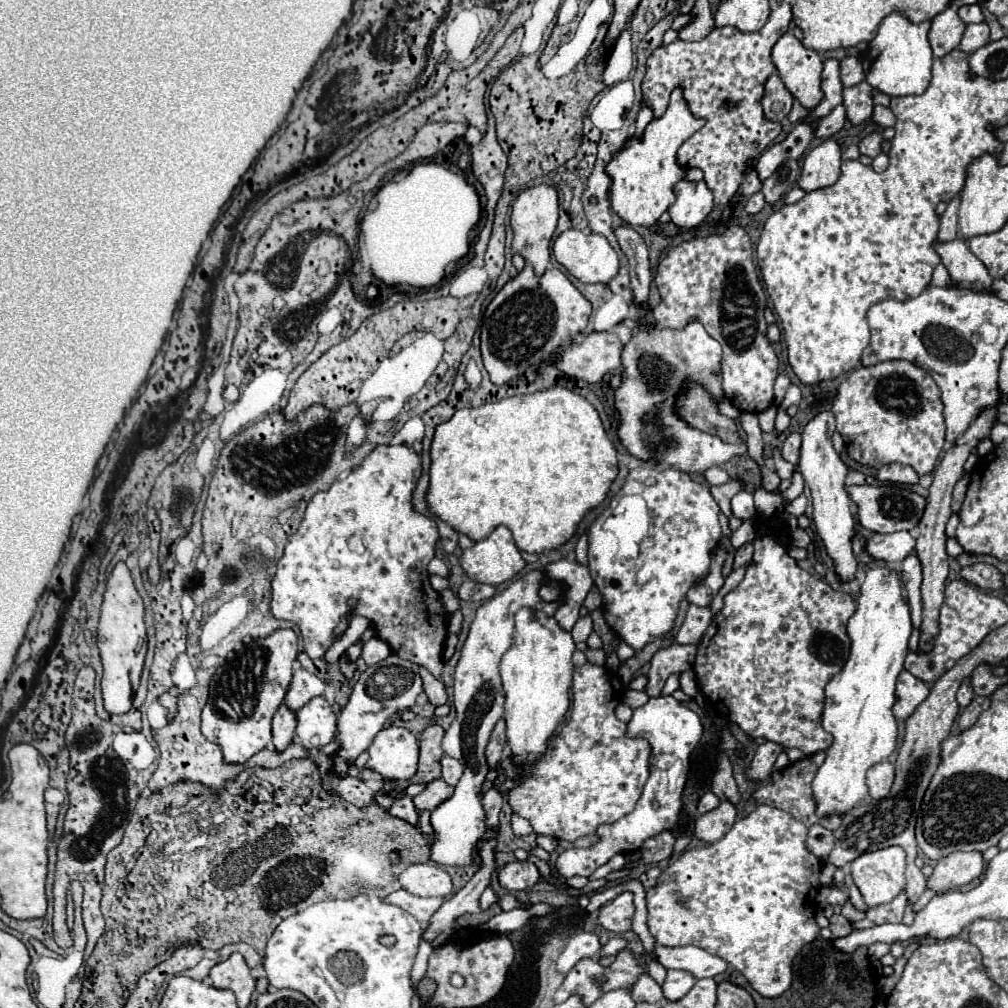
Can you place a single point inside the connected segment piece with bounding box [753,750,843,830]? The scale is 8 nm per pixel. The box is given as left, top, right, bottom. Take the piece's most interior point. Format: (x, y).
(789, 789)

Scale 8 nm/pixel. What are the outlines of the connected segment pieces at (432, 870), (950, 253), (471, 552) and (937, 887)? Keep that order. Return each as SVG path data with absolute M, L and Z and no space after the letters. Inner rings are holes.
M411 864L399 874L399 882L403 890L413 896L429 898L429 896L449 896L453 890L451 876L441 870L437 864Z
M951 240L951 242L935 242L935 252L941 256L941 264L949 270L951 280L957 286L973 288L977 292L989 292L991 288L991 276L987 274L987 268L979 258L975 258L963 240Z
M497 526L491 536L463 550L461 566L471 580L497 586L523 570L525 560L521 558L509 528Z
M953 852L937 862L927 886L935 892L947 892L965 886L983 874L985 860L981 852Z

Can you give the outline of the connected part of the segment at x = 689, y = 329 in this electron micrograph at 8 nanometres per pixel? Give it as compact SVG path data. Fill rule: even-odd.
M693 320L683 330L665 330L657 326L643 326L635 332L623 348L623 384L615 390L615 408L621 414L619 438L621 444L639 460L657 458L663 464L679 466L683 472L701 474L711 466L721 466L733 456L745 454L745 444L725 444L717 436L689 428L673 412L675 394L685 380L701 384L711 396L723 398L719 360L721 344L713 340L701 324Z

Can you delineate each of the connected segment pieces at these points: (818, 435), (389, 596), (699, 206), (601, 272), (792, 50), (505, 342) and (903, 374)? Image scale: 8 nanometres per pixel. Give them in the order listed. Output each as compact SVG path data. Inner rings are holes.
M819 412L803 430L801 438L801 458L799 458L799 472L805 478L805 484L811 488L811 498L813 498L813 524L817 534L821 536L827 554L833 560L835 572L843 582L849 582L855 578L859 562L857 556L853 554L853 538L855 538L855 520L851 512L851 500L845 490L845 476L847 476L847 466L839 458L839 454L831 446L831 436L835 432L835 420L831 412Z
M387 444L387 446L377 446L363 462L359 468L353 468L351 474L345 478L345 480L337 480L331 484L329 490L325 492L317 492L309 504L307 504L307 510L305 510L305 518L301 522L301 526L297 528L295 534L289 536L287 540L287 546L285 546L285 554L283 558L277 562L277 574L271 582L273 586L273 600L271 600L271 612L275 618L283 618L283 620L289 620L293 624L299 626L301 630L301 636L303 636L303 646L305 646L305 652L311 656L311 658L323 658L325 652L331 648L333 644L333 628L339 624L341 616L347 612L347 600L349 598L357 598L359 604L355 608L353 614L361 614L361 616L367 616L373 624L373 628L377 630L377 636L381 636L381 640L385 640L393 652L405 660L413 660L417 666L425 666L433 676L441 676L441 668L443 668L443 642L445 642L445 636L447 636L447 630L445 630L445 620L447 620L447 612L443 610L441 602L439 602L439 594L431 588L429 584L429 572L427 572L427 564L431 562L431 558L435 556L435 544L437 544L437 538L439 538L439 532L437 532L437 524L435 520L415 512L413 508L413 490L417 486L417 480L421 476L421 460L417 456L417 452L411 448L411 446L405 446L405 444L399 444L399 446L393 446L393 444Z
M677 182L675 202L669 206L671 222L677 228L697 228L707 214L713 210L713 194L707 190L705 182Z
M567 230L561 236L557 236L557 240L553 242L553 254L557 258L557 262L561 266L565 266L565 270L575 276L577 280L585 282L585 284L607 284L611 278L617 276L617 270L620 268L620 261L617 258L617 252L609 246L607 238L601 234L585 234L581 230Z
M791 32L783 34L773 46L775 68L787 90L801 102L803 108L813 110L823 100L821 92L821 56L805 48Z
M527 264L501 288L483 314L481 354L491 382L501 386L527 368L545 362L559 346L571 342L577 332L585 330L589 314L591 304L559 268L537 276Z
M895 360L895 362L881 362L869 368L865 366L855 368L839 384L837 394L831 402L831 412L835 414L837 432L843 436L849 456L859 464L881 468L883 464L899 462L911 466L919 476L931 474L935 470L935 462L945 442L941 392L933 382L933 378L915 364L905 360Z

